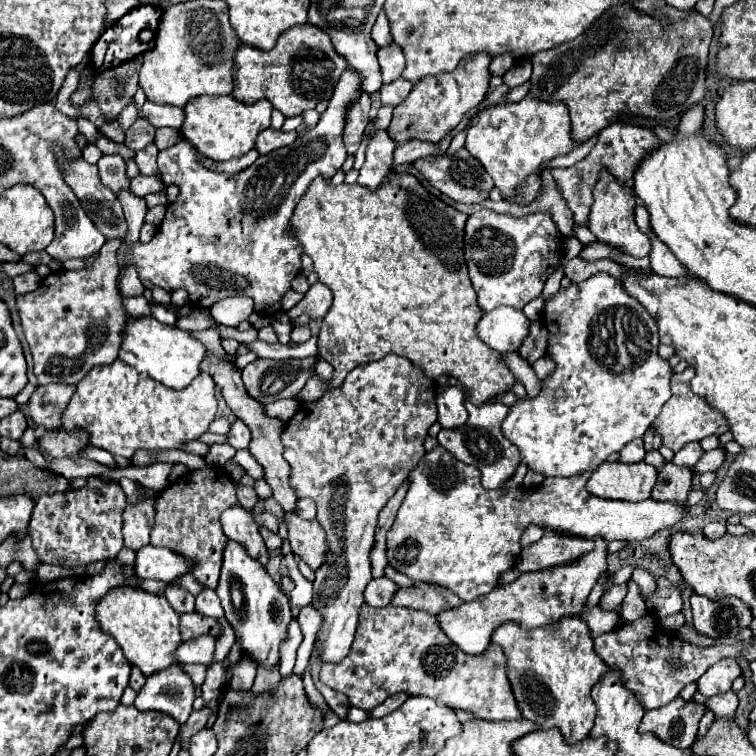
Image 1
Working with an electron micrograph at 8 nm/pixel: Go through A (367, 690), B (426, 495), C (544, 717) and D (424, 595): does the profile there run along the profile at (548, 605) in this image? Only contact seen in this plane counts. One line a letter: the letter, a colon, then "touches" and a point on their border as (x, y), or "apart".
A: touches (455, 643)
B: touches (480, 595)
C: touches (530, 628)
D: touches (449, 607)

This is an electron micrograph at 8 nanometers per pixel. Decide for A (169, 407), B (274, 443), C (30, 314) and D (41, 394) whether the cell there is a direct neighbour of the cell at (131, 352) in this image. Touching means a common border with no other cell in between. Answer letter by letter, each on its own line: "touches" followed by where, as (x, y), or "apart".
A: touches (156, 379)
B: touches (203, 347)
C: touches (121, 335)
D: apart

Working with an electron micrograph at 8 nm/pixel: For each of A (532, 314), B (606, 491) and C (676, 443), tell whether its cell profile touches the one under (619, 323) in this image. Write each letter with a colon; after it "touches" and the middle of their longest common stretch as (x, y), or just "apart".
A: touches (543, 309)
B: touches (598, 467)
C: touches (664, 403)

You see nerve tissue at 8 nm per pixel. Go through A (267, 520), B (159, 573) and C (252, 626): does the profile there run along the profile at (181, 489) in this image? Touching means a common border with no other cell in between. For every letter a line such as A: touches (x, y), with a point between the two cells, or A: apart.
A: apart
B: touches (175, 553)
C: touches (221, 563)

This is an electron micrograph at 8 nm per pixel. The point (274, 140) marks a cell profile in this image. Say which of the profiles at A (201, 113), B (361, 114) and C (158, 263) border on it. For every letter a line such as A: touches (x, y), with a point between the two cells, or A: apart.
A: touches (258, 135)
B: apart
C: touches (279, 147)

